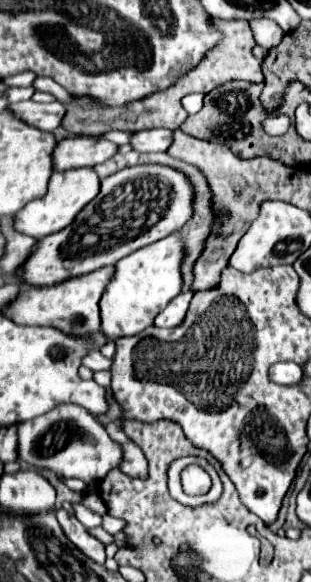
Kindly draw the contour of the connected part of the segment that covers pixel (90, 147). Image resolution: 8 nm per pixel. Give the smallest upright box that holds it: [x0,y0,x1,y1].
[52,136,116,170]

